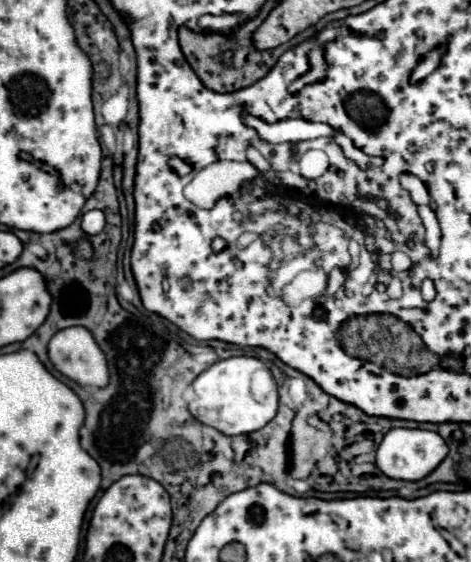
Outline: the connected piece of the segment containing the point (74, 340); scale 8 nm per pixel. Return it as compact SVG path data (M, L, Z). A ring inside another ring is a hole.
M67 327L57 331L49 341L49 359L57 371L79 385L107 385L107 359L91 331L85 327Z

